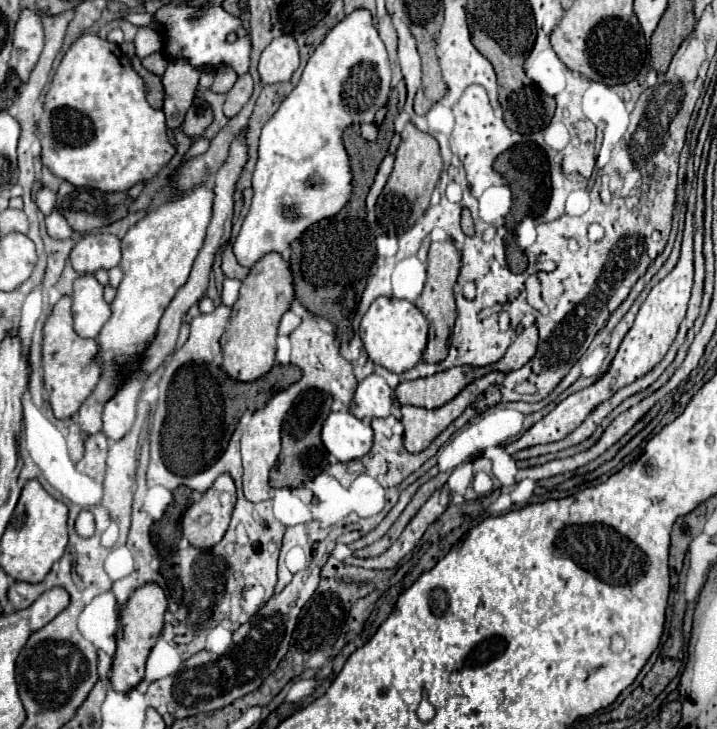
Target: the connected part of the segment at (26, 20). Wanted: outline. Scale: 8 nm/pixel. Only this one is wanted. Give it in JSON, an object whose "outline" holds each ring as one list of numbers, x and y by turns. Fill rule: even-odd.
{"outline":[[24,8,16,24,14,48,10,56,10,66,24,82,30,76,30,70,34,68,34,64,38,62,42,46,44,46,42,22,34,10]]}

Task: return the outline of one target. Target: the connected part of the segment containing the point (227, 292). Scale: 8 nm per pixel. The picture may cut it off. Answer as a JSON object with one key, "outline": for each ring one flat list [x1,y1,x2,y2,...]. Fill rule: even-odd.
{"outline":[[226,278,224,280,224,288,222,288,222,304,224,306,232,306,238,298,238,290,240,290,240,280,234,278]]}

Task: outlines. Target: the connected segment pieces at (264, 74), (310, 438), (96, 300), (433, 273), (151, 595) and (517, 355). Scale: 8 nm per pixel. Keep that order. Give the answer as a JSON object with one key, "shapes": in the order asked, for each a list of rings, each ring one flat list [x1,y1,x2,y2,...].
{"shapes":[[[292,36,274,38,260,56,258,72,262,84,288,82,300,64,298,46]],[[304,390,288,410,284,424,282,424,282,452,278,456,278,462,274,470,270,470,270,486,272,488,296,488,304,482,312,480,316,474,320,474,326,468,326,448,320,440,320,430,330,414,332,396,324,390]],[[84,274,74,282,72,316,74,330,82,338,96,338,110,318,110,306,102,298,104,288,92,274]],[[450,240,446,242,432,242,430,252,428,252,428,278,426,286,420,294,420,298,414,302,418,310,424,314,428,320,430,332,428,332,428,346,424,350,424,360,426,362,442,362,448,354,448,338,452,334,454,322,456,322,456,304,454,304,454,284,460,272,460,254,454,248]],[[154,582,136,588,132,592,132,596,128,598,124,610,120,612,122,632,116,638,118,648,116,648,116,656,114,656,114,664,112,664,112,676,110,676,112,688,116,692,128,692,128,690,132,690,144,678,144,664,146,664,146,658,148,658,156,638,160,636,166,608,168,608,166,594]],[[530,326,518,336,518,342,510,344,504,358,494,364,494,370,508,374,512,370,522,368,534,356,536,346,538,346,538,330,536,330,536,326]]]}

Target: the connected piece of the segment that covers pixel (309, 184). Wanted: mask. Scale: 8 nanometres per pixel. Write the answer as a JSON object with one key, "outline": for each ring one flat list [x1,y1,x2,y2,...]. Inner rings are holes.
{"outline":[[356,8,334,28,330,28,326,38,312,52,298,86,286,96,278,112,262,128,258,144,258,162,252,178,254,196,250,210,242,222,242,230,234,242,234,254,238,262,250,268,270,252,278,252,285,261,289,261,290,244,298,240,306,228,324,218,336,216,348,204,352,194,352,170,342,136,344,130,354,122,374,122,376,112,388,102,390,74,392,70,388,52,368,8]]}

